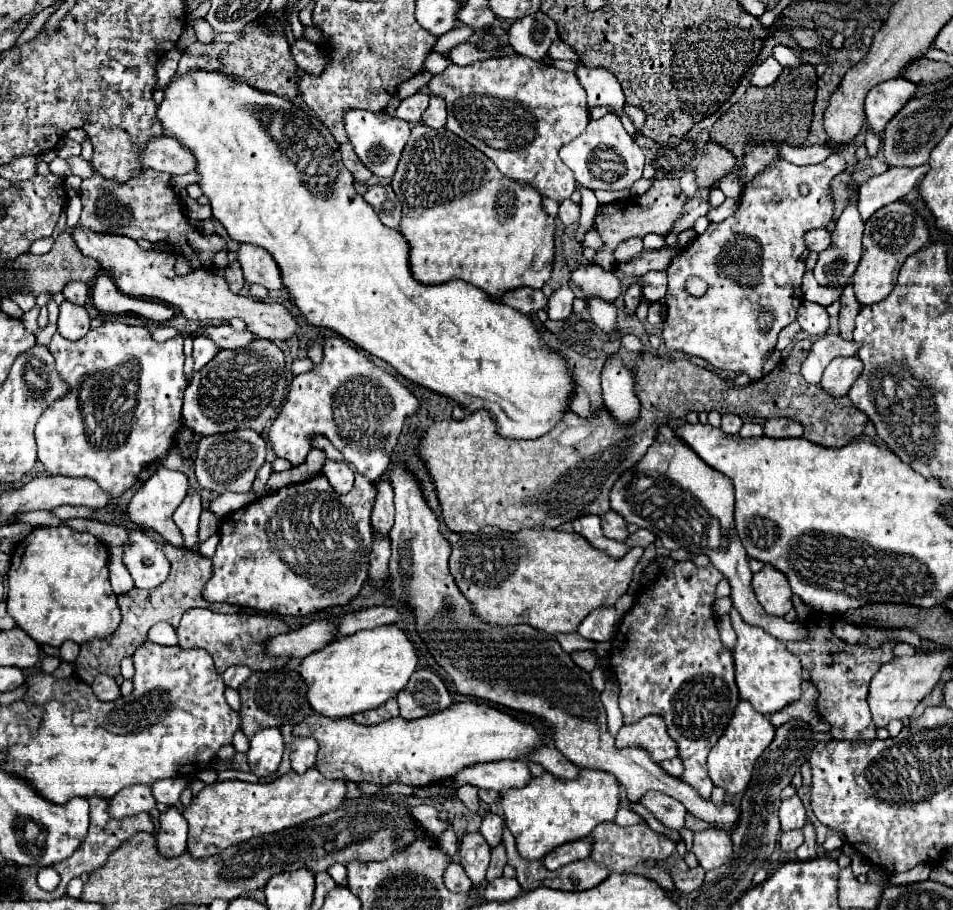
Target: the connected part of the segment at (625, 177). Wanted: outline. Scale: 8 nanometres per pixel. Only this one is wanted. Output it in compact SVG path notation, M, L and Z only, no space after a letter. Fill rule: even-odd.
M605 114L599 120L591 120L585 132L573 140L567 148L561 148L561 160L575 174L577 184L589 190L625 190L631 188L643 174L645 156L637 142L627 134L621 120L613 114Z

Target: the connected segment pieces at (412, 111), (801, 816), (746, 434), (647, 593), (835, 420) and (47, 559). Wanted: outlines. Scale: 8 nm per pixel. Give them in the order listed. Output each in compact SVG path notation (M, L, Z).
M417 92L415 96L401 100L401 104L395 110L395 116L401 120L407 120L407 122L419 122L423 112L427 110L427 106L429 106L429 96Z
M791 796L781 802L779 808L779 818L781 818L781 830L801 830L805 824L805 808L799 800L799 796Z
M745 422L739 434L743 438L761 438L763 436L763 426L761 424L755 424L755 422Z
M677 562L671 570L659 572L657 580L653 580L643 590L639 600L625 612L615 632L613 650L609 656L611 672L621 688L619 708L623 714L623 722L635 724L637 720L641 720L641 716L647 714L661 716L667 724L669 736L677 742L679 758L683 762L683 774L679 776L679 780L695 788L705 800L711 798L711 792L715 788L707 774L707 756L717 740L723 736L739 704L739 692L733 676L733 656L731 650L725 648L719 640L717 618L713 614L715 588L719 580L723 580L723 574L717 568L697 568L691 562Z
M795 342L789 356L767 376L747 386L731 386L729 380L721 380L715 372L695 366L689 360L673 362L659 358L657 354L641 352L637 364L631 368L635 394L639 398L641 410L635 422L617 424L615 418L607 412L605 406L599 412L593 412L589 418L581 418L579 414L567 410L557 426L535 440L519 440L505 438L497 432L497 424L489 410L481 408L463 420L445 420L433 424L421 440L419 454L427 464L437 496L443 508L443 518L449 530L453 532L479 532L485 526L499 526L507 532L519 532L523 528L557 528L569 524L577 516L585 514L605 514L609 510L609 488L613 482L633 464L641 460L645 450L655 442L657 428L669 424L675 418L685 418L687 412L707 412L717 410L721 414L739 414L751 420L769 420L769 418L793 418L803 424L803 438L809 442L817 442L821 446L845 446L853 442L853 438L865 432L869 424L869 416L853 406L849 396L831 396L819 388L819 384L805 384L799 374L801 368L801 342Z
M67 526L35 528L23 542L15 546L11 554L11 568L7 574L7 612L37 644L59 648L67 640L85 644L95 638L109 638L121 624L121 612L115 600L115 592L109 584L107 560L109 548L89 532L75 532Z

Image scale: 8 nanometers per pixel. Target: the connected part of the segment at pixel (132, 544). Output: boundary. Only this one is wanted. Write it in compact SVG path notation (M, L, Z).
M135 530L129 536L129 542L123 546L125 546L123 562L133 576L135 588L153 590L167 580L169 562L161 546L149 540L145 534L141 534L141 530Z

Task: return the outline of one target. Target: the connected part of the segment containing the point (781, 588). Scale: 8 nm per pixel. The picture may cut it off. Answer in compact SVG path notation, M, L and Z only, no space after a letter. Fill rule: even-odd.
M765 564L757 574L753 574L753 590L763 610L771 616L785 616L793 608L789 580L773 564Z

